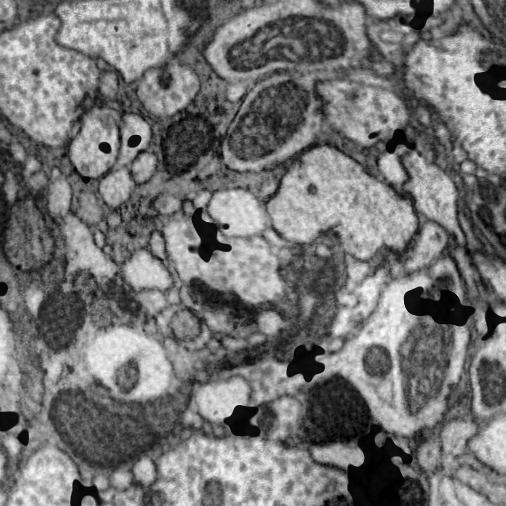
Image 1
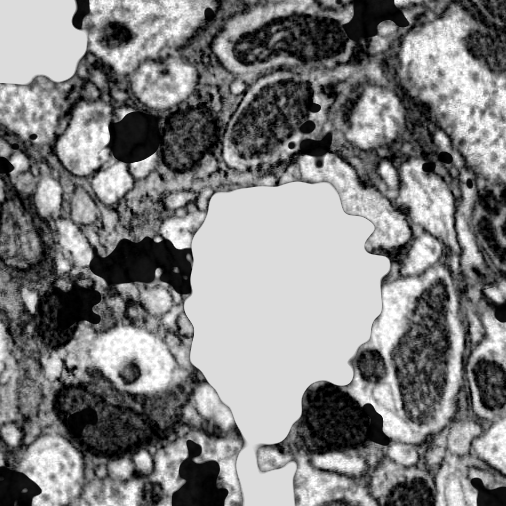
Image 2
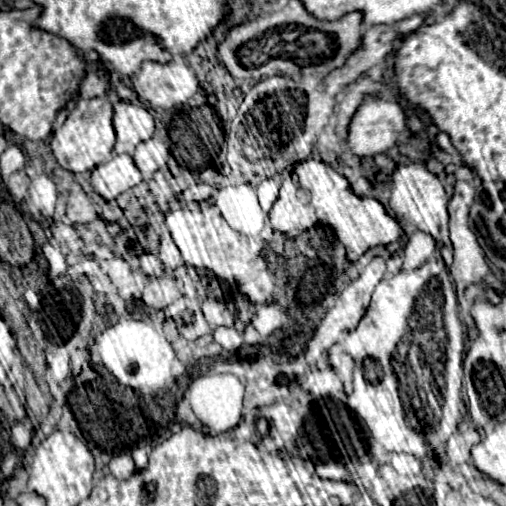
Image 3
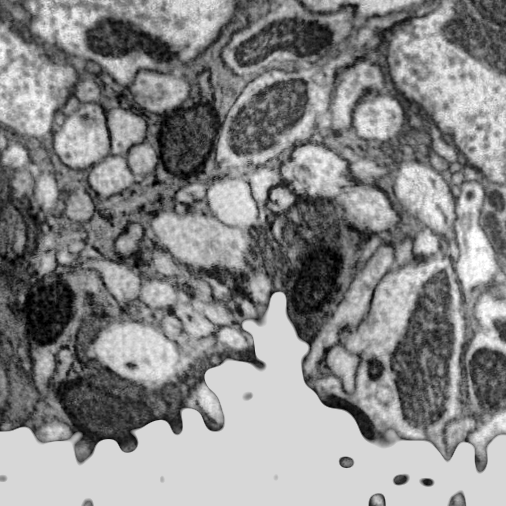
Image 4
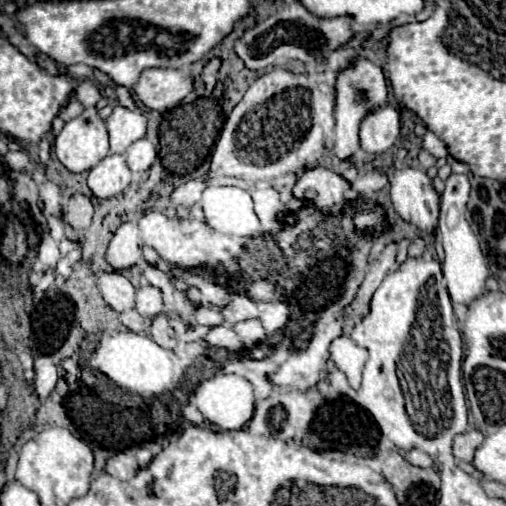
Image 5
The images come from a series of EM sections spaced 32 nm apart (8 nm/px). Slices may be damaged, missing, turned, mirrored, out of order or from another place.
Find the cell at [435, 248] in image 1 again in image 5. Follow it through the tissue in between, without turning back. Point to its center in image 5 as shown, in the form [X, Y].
[418, 247]

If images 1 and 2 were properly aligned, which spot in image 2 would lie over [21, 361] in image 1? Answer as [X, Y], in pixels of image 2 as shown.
[22, 357]

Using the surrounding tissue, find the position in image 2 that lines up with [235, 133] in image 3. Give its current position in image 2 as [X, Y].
[230, 130]

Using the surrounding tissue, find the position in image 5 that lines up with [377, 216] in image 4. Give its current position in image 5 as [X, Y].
[378, 227]

